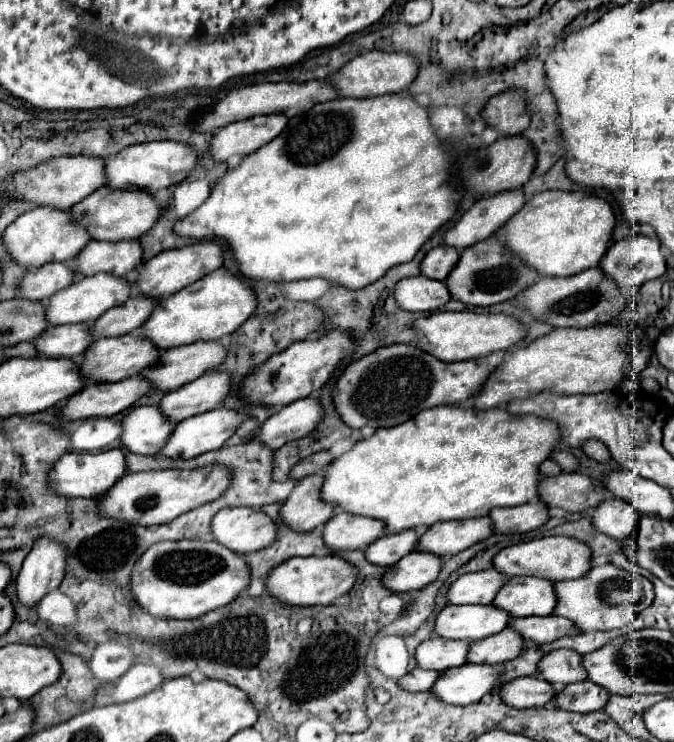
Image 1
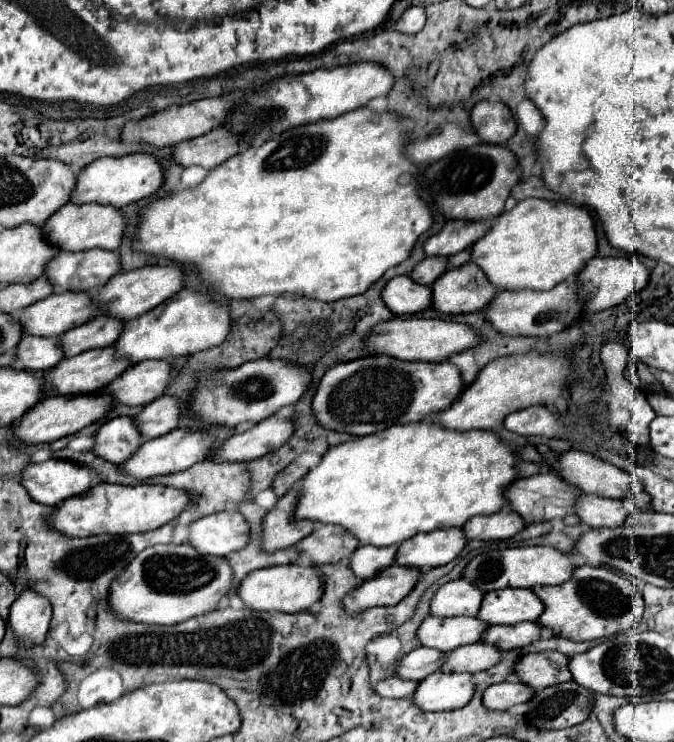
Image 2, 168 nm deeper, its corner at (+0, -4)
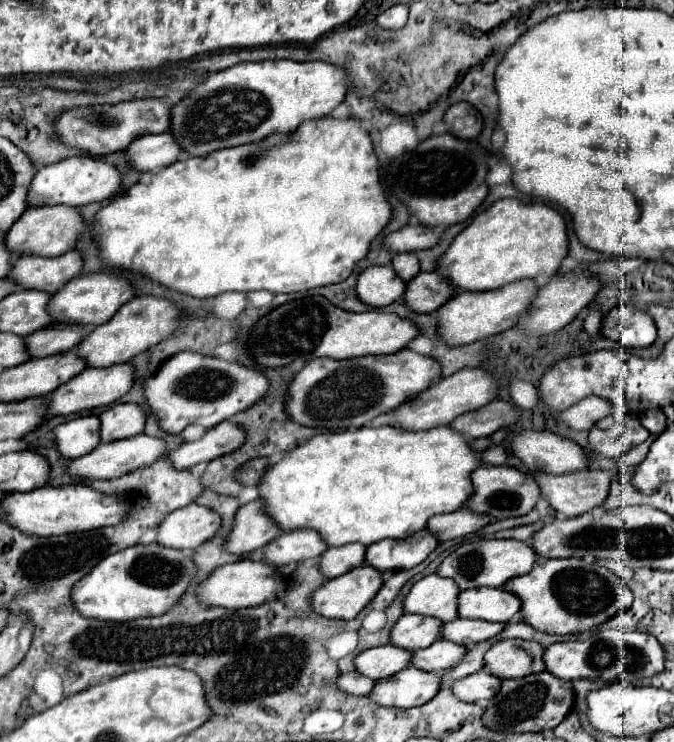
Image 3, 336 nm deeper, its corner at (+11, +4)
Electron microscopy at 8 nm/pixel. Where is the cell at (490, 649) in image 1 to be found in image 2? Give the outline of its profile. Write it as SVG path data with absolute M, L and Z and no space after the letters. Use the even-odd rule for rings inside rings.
M479 642L469 646L459 646L447 654L447 662L443 664L445 672L481 672L495 666L501 658L501 650L493 644Z

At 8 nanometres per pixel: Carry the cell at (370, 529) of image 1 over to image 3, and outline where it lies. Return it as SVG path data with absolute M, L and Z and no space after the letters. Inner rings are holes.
M292 530L282 532L276 540L264 546L264 562L278 568L290 562L318 558L324 550L326 544L316 530Z

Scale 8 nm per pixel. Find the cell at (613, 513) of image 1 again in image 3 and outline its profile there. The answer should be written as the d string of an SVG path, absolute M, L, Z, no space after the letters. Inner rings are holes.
M578 470L572 474L544 474L544 472L532 472L530 476L532 480L536 480L536 484L542 490L542 498L548 500L548 504L572 518L572 516L580 516L584 512L590 512L592 508L600 506L610 490L610 480L612 480L612 470Z

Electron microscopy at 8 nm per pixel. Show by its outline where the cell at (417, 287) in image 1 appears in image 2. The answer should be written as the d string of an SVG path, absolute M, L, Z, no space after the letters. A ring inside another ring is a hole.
M395 276L381 292L383 302L393 314L417 314L431 308L433 292L429 286L413 282L409 276Z

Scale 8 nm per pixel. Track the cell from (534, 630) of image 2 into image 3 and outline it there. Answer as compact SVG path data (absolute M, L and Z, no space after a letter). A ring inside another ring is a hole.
M456 618L452 622L444 622L440 628L440 638L450 640L454 644L462 644L466 648L474 646L476 642L484 642L496 636L504 628L500 622L486 622L486 620L464 620Z

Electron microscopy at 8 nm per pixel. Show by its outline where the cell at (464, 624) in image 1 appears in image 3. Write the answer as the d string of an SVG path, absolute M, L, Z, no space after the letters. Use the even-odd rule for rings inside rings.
M402 614L390 632L390 642L404 650L420 650L430 646L440 630L440 620L420 616L420 614Z

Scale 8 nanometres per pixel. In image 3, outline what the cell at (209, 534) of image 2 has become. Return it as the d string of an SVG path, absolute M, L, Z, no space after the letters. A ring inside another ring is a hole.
M188 504L170 512L158 526L156 542L166 548L196 550L220 528L220 516L200 504Z

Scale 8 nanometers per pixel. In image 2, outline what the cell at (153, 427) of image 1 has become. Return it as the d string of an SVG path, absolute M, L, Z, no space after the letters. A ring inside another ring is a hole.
M117 416L113 420L107 420L99 432L95 434L95 446L93 452L101 458L123 464L131 454L139 450L143 444L143 436L137 430L137 422L131 416Z

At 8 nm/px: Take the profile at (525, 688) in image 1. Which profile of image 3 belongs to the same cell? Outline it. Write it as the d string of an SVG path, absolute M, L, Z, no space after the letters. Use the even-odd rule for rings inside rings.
M480 670L466 678L460 678L452 684L452 694L462 702L476 702L476 700L490 700L496 696L500 688L500 678Z

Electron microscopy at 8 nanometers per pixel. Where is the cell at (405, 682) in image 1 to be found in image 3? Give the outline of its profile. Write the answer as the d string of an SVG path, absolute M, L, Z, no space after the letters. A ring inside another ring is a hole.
M346 672L346 674L340 674L336 678L336 686L342 692L348 692L352 696L366 696L366 694L370 694L374 684L376 684L374 680L364 678L362 674L356 674L356 672Z

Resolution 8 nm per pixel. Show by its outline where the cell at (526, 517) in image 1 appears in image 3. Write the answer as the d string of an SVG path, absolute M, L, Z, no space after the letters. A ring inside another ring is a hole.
M460 508L450 514L432 516L426 528L430 530L430 534L436 534L436 540L446 542L452 538L462 538L472 532L478 532L486 524L488 524L488 518L484 518L482 514L468 514L468 510Z

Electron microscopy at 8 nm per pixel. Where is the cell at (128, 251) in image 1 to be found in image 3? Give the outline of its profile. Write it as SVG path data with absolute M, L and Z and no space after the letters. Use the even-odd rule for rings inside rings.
M64 252L56 258L16 258L10 270L10 278L22 286L32 290L42 290L54 294L68 280L78 276L82 270L82 258L78 252Z

